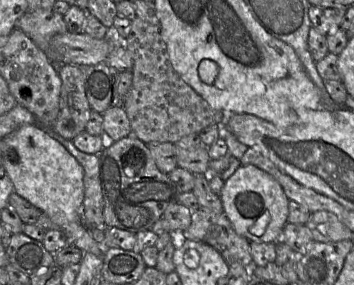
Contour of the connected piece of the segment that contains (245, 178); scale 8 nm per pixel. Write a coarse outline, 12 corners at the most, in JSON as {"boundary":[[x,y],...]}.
{"boundary":[[242,165],[220,198],[233,229],[277,242],[288,220],[281,185]]}

